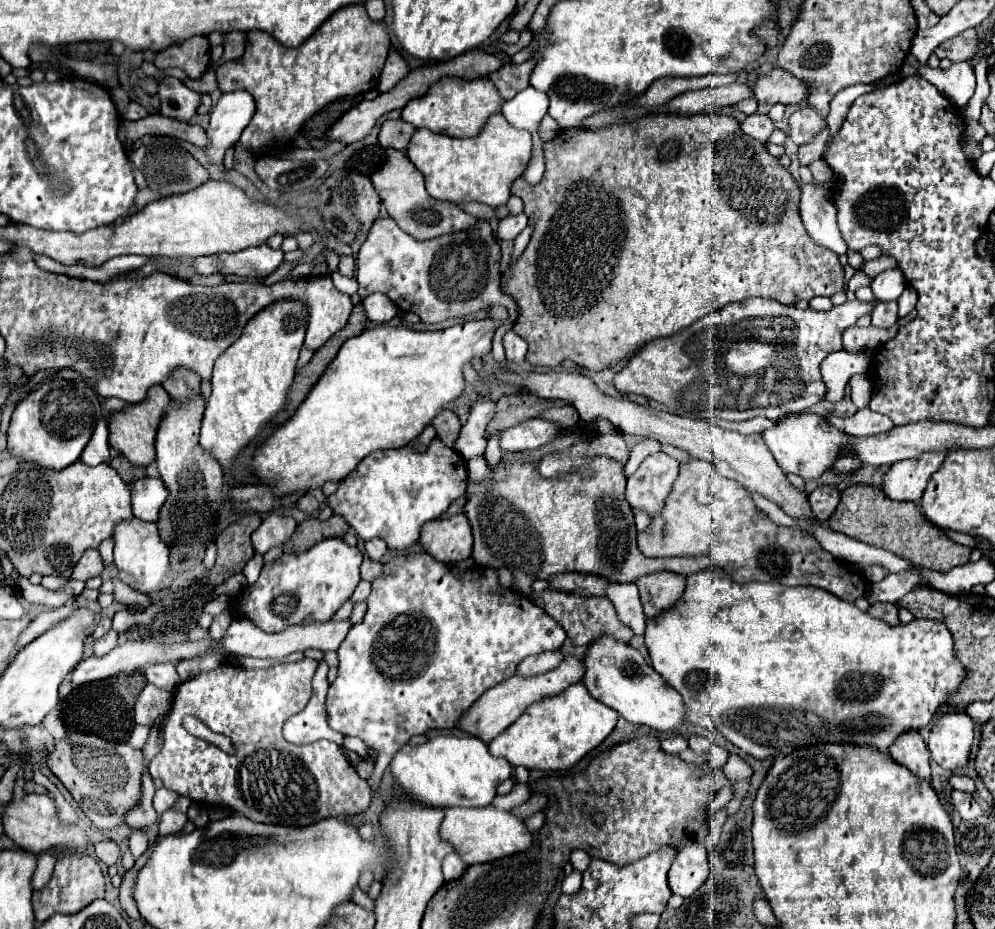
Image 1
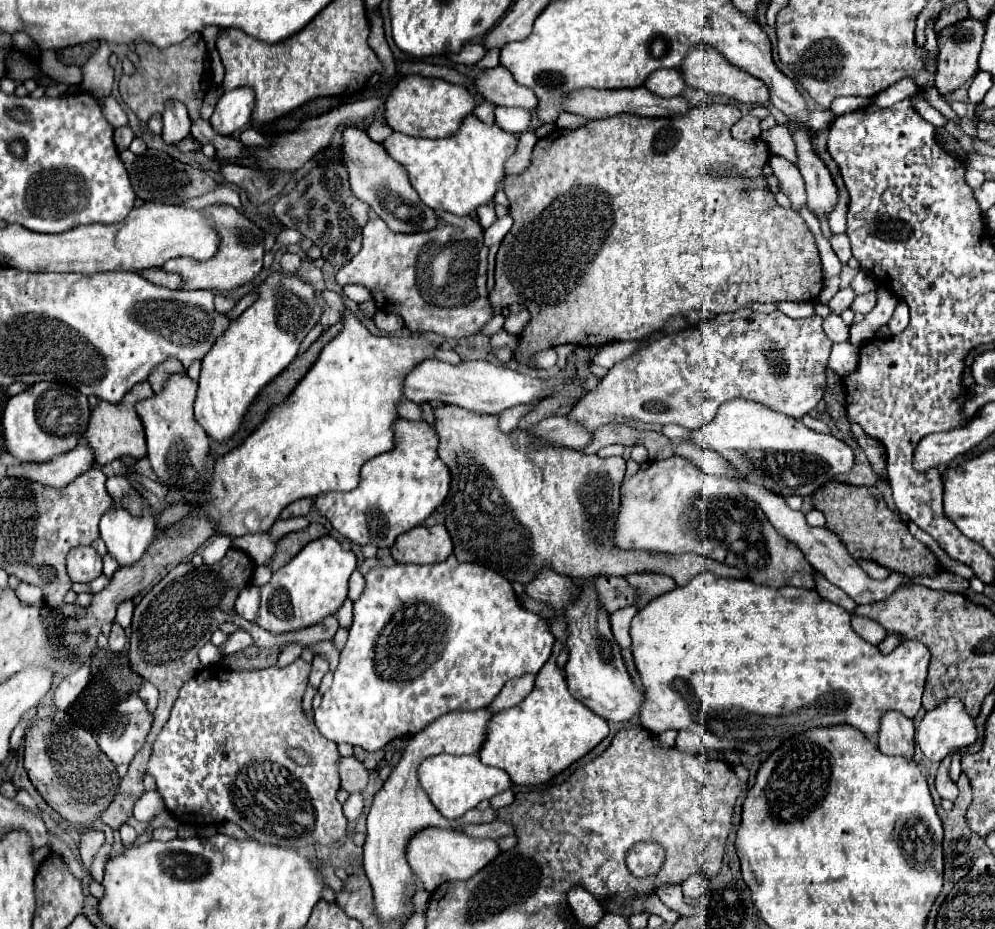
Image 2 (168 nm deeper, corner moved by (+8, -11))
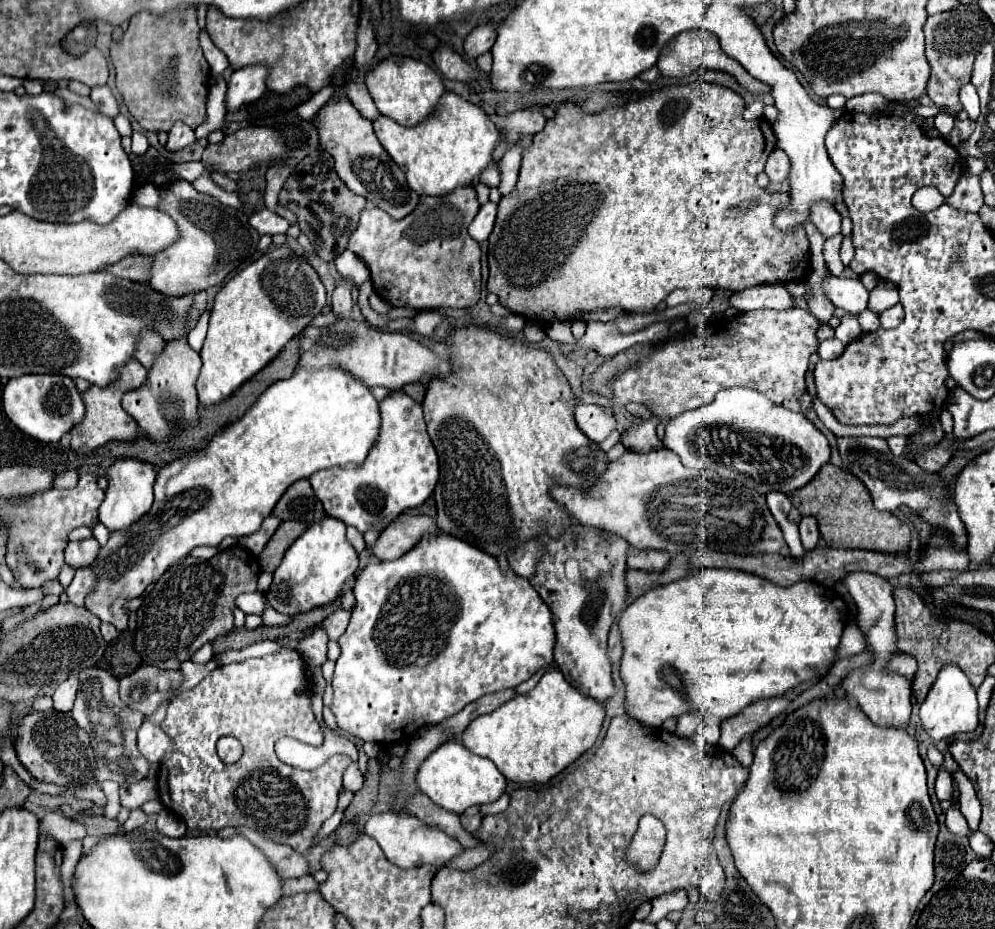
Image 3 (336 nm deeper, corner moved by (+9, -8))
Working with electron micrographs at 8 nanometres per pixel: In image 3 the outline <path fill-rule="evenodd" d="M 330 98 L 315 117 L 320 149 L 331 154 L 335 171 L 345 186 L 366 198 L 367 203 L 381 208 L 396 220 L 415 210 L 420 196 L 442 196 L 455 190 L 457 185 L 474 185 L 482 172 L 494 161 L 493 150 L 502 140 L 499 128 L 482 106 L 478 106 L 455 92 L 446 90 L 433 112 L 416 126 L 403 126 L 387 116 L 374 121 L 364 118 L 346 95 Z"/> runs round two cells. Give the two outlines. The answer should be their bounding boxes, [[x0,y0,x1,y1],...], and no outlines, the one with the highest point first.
[[372,90,502,196],[314,95,420,218]]

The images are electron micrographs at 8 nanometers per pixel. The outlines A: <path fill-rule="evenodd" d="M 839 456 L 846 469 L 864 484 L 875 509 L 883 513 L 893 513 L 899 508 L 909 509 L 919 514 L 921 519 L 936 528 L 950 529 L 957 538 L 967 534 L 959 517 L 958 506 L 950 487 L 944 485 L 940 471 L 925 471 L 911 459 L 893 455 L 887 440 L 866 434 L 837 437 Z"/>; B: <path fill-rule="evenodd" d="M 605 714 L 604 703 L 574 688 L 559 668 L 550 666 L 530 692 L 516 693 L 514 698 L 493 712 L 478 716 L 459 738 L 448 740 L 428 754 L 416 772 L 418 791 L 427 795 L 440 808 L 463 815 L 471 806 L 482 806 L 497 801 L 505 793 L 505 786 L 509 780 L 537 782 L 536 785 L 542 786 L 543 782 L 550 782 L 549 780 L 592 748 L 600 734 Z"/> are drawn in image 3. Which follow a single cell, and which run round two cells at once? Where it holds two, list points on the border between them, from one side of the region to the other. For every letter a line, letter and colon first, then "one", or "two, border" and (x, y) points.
A: one
B: two, border (459, 738), (469, 751), (487, 758), (507, 780)

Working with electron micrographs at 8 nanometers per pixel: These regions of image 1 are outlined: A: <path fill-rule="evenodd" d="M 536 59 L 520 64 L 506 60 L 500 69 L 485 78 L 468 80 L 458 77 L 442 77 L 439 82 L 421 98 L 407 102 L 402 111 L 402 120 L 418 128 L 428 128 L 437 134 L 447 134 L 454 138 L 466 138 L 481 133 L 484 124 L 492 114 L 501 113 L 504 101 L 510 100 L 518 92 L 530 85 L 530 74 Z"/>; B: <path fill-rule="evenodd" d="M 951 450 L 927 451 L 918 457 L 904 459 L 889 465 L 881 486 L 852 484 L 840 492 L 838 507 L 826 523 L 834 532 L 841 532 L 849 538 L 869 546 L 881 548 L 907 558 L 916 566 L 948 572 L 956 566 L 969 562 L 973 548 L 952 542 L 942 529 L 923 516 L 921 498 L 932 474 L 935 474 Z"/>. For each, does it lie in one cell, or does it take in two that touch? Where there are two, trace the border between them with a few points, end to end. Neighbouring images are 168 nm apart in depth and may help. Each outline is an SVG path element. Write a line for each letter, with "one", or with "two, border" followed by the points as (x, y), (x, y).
A: two, border (486, 77), (496, 86), (497, 92), (504, 100)
B: two, border (881, 486), (882, 492), (889, 498), (909, 500), (919, 504)

